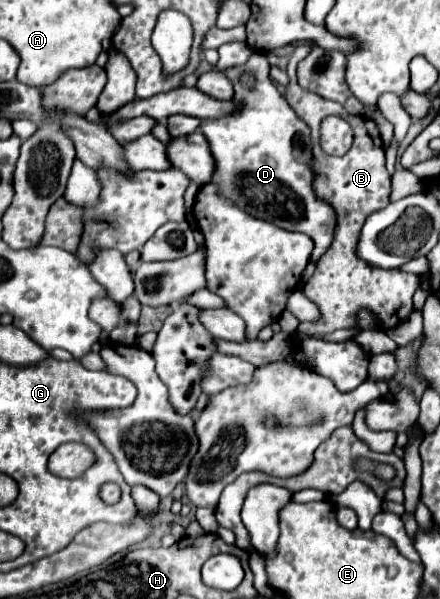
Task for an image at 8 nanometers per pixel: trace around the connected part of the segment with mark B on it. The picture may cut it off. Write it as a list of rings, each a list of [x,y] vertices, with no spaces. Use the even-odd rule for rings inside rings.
[[[311,44],[299,45],[293,51],[293,55],[289,57],[289,63],[287,63],[289,85],[285,87],[285,101],[311,127],[311,141],[313,141],[313,167],[311,167],[311,171],[315,173],[317,179],[321,177],[321,191],[317,191],[317,195],[335,209],[337,225],[335,225],[335,237],[333,237],[331,247],[321,255],[315,273],[311,275],[311,279],[303,287],[305,297],[311,299],[321,309],[321,321],[319,323],[301,323],[297,327],[297,331],[301,331],[309,337],[319,337],[319,335],[333,333],[337,329],[355,327],[353,317],[363,307],[377,315],[383,329],[395,327],[397,323],[403,323],[409,317],[409,313],[413,311],[411,299],[413,299],[413,293],[421,285],[421,277],[411,275],[411,273],[401,273],[401,271],[385,271],[385,269],[369,267],[361,259],[357,259],[357,255],[355,255],[357,235],[361,233],[365,219],[373,211],[379,211],[381,207],[389,205],[391,175],[385,167],[383,141],[379,139],[377,127],[369,119],[349,117],[339,103],[327,101],[327,99],[323,99],[315,93],[309,93],[297,85],[295,67],[299,63],[299,59],[306,57],[310,51]],[[327,115],[347,117],[347,121],[353,129],[353,135],[355,135],[353,147],[343,157],[325,155],[319,147],[319,123]]]

